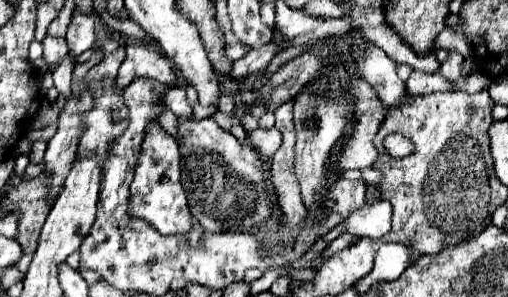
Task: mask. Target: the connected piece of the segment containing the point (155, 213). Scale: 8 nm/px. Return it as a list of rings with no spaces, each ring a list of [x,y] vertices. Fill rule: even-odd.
[[[150,123],[148,133],[142,143],[142,153],[136,163],[134,181],[130,187],[130,215],[142,217],[152,223],[162,235],[188,233],[194,225],[186,193],[180,183],[180,153],[176,141],[160,127],[160,123]]]

